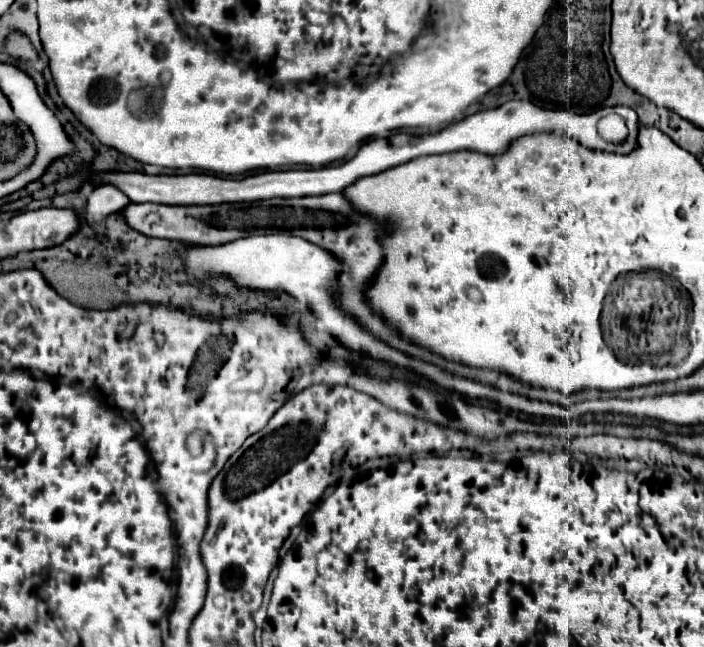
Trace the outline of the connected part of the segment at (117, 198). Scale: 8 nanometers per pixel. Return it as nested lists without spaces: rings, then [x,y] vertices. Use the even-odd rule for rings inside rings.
[[[98,186],[98,190],[94,190],[88,196],[88,218],[94,220],[96,224],[102,224],[106,220],[106,216],[110,216],[112,212],[120,212],[122,206],[128,204],[128,198],[112,188],[112,186]]]

